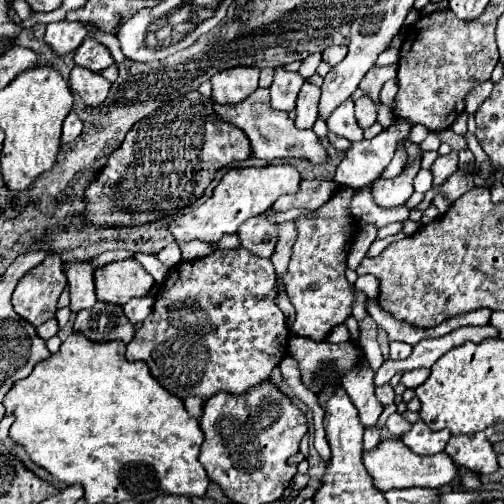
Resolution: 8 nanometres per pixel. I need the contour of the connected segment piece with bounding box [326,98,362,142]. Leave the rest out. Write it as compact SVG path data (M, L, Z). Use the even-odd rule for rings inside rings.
M348 98L344 100L332 114L330 118L326 120L328 124L328 130L338 134L338 136L344 136L352 142L360 140L362 138L362 128L356 124L356 118L354 118L354 100Z

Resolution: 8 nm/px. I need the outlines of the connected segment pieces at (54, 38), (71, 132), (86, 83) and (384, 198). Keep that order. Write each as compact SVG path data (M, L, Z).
M52 22L46 26L46 44L50 46L50 50L56 54L56 56L66 56L70 52L74 52L82 40L86 38L86 28L82 24L76 24L76 22Z
M70 112L70 114L66 116L66 120L64 120L62 142L64 142L64 144L72 142L74 138L78 138L78 136L80 136L80 132L82 132L82 120L78 118L78 114L76 114L76 112Z
M74 66L70 72L72 92L76 92L84 100L84 104L90 108L100 106L106 100L110 86L112 84L106 78L102 78L98 72L90 72L80 66Z
M416 160L416 164L408 164L404 168L404 172L394 178L394 180L376 180L374 184L374 202L380 208L394 208L394 206L404 206L406 200L412 196L414 188L412 188L412 180L420 170L420 160Z

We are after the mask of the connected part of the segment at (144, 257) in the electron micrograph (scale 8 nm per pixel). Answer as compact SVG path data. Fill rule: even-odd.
M138 252L138 254L134 254L134 260L138 260L136 256L140 258L140 264L152 274L152 278L156 280L156 284L162 284L162 282L166 280L166 274L168 274L170 268L164 266L154 254L140 254L140 252Z

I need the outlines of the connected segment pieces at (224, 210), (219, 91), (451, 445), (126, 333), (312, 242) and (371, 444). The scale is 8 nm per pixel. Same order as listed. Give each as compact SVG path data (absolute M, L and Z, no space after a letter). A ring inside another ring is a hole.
M268 164L262 168L232 168L224 174L220 184L214 188L214 194L192 214L176 218L170 222L168 230L176 238L176 242L218 242L224 234L236 234L238 226L252 216L258 216L272 208L272 204L284 196L298 190L300 174L290 164Z
M230 68L212 76L212 100L218 104L238 104L258 88L260 68Z
M482 432L470 436L452 436L446 444L446 454L458 466L464 466L476 474L492 474L498 470L492 444Z
M96 302L90 310L80 310L74 320L74 330L82 332L92 342L120 340L128 344L134 336L134 326L116 304Z
M342 188L332 196L314 216L300 216L298 240L294 244L290 266L284 274L286 294L296 308L296 320L292 324L298 336L308 336L310 340L326 340L330 330L350 316L354 292L344 276L346 258L352 244L352 234L356 234L356 222L348 212L350 200L354 196L352 188Z
M376 426L366 428L366 430L364 430L364 450L376 448L378 442L380 442L380 432L378 432L378 428L376 428Z

